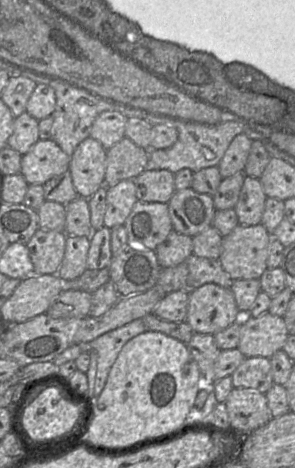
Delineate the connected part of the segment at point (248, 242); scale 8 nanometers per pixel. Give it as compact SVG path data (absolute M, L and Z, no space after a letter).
M260 223L237 225L223 237L220 263L232 280L260 279L268 268L272 235Z

